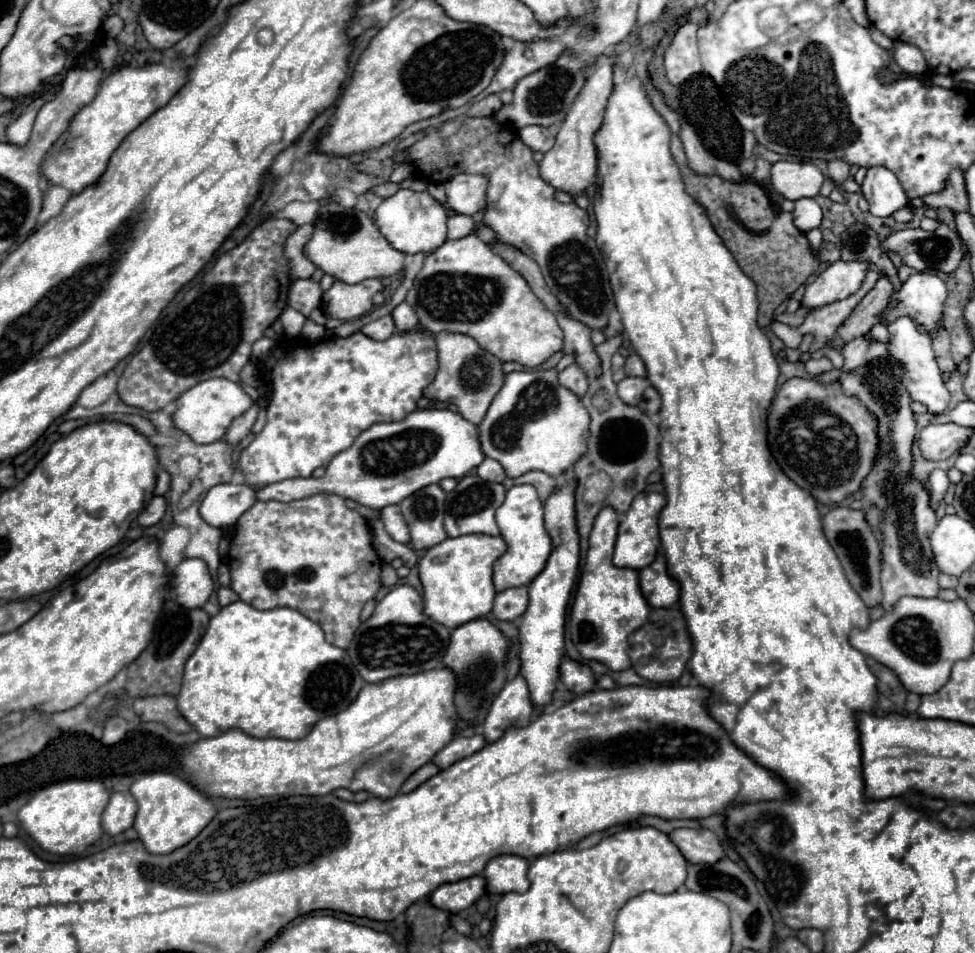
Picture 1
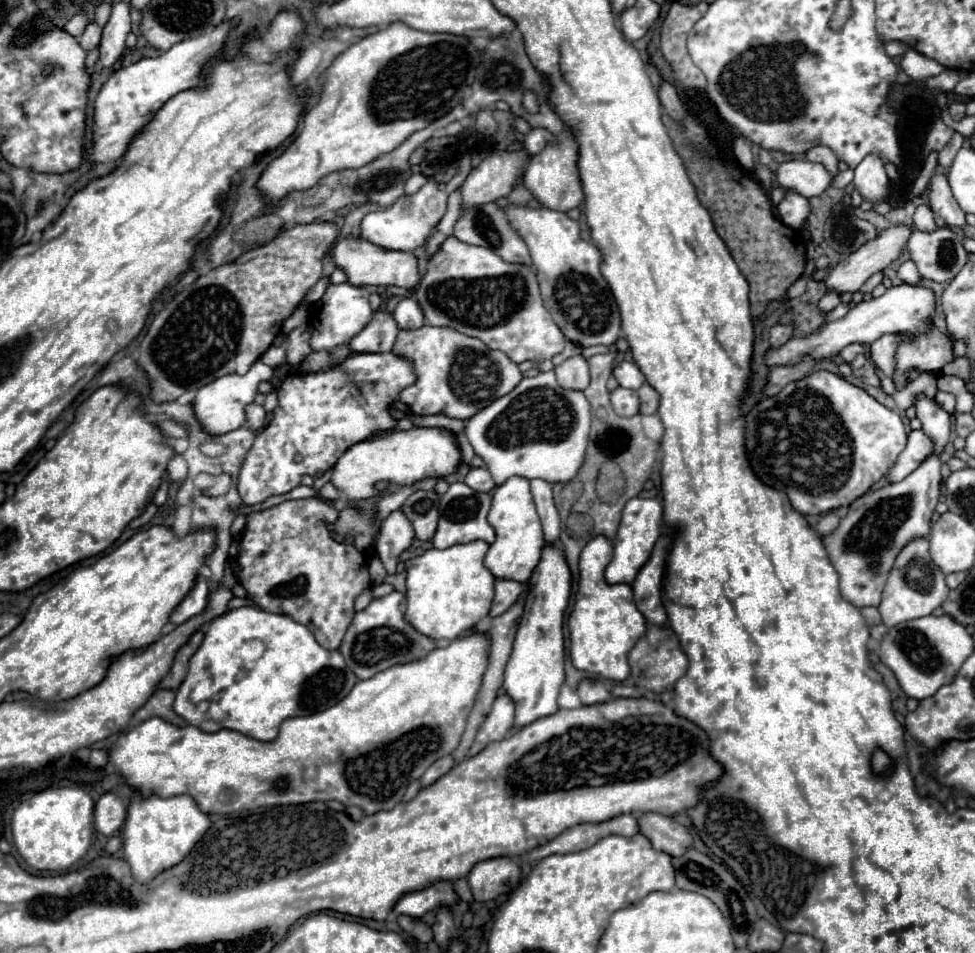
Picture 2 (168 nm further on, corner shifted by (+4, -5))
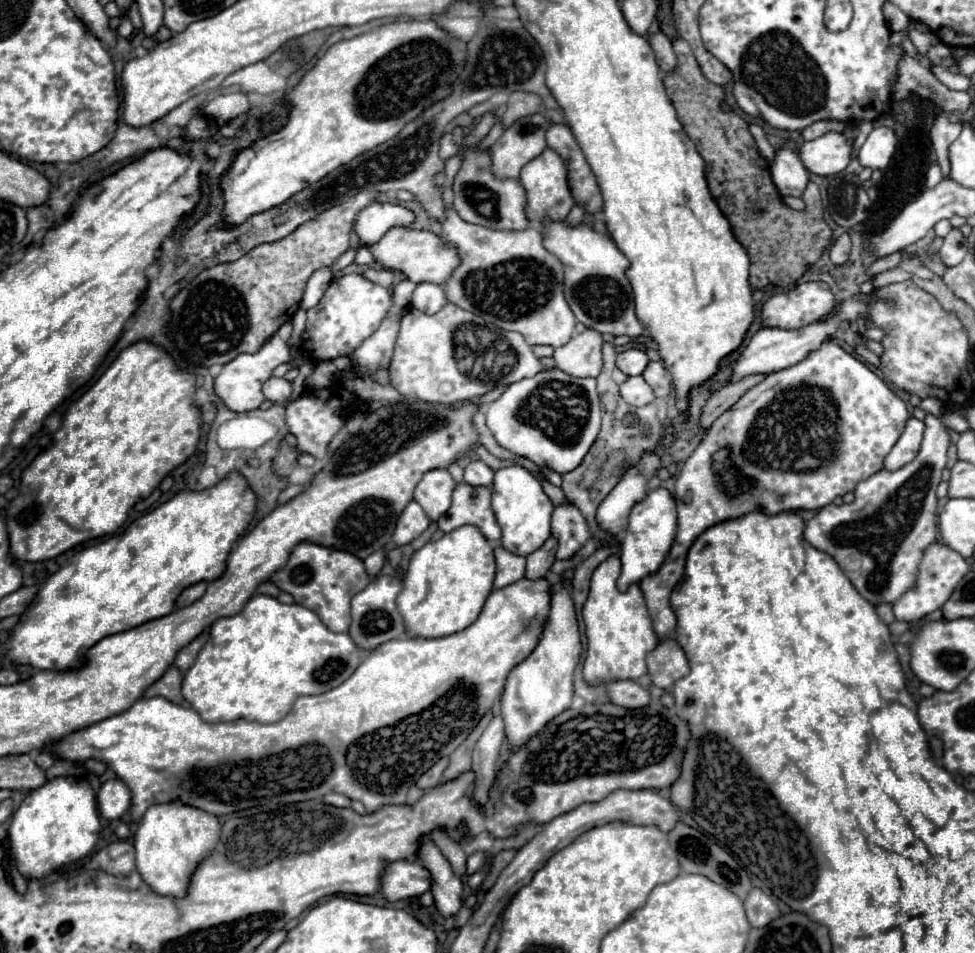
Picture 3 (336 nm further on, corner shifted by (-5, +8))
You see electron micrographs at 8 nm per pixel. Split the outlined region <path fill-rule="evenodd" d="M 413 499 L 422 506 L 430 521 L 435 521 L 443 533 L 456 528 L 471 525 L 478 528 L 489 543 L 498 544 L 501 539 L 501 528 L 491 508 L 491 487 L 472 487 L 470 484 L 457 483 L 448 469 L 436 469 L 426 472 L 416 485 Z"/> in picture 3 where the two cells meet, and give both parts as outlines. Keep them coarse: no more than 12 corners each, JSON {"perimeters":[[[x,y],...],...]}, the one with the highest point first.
{"perimeters":[[[448,469],[430,470],[413,499],[437,523],[456,485]],[[457,483],[437,522],[447,533],[471,525],[498,544],[491,487]]]}

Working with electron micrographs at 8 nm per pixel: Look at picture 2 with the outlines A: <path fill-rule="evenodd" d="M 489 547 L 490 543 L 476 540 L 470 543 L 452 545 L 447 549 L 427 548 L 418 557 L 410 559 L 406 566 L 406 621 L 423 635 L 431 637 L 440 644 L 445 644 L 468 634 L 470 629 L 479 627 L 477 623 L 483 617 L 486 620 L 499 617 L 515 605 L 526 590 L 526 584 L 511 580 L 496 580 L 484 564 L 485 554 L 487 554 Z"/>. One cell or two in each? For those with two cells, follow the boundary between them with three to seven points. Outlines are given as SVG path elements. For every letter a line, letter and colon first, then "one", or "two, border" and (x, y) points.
A: two, border (495, 579), (493, 596), (488, 611), (489, 618)

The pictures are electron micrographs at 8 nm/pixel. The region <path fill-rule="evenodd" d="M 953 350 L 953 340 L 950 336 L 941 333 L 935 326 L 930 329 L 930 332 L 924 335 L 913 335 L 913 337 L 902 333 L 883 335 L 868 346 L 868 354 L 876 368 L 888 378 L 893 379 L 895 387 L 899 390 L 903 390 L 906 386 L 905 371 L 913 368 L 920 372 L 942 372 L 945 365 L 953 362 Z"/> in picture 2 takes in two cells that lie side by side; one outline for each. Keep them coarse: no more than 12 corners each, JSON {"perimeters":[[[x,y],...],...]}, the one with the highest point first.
{"perimeters":[[[935,326],[896,353],[895,387],[904,373],[942,372],[953,340]],[[890,333],[868,346],[870,359],[888,378],[897,375],[896,353],[911,335]]]}

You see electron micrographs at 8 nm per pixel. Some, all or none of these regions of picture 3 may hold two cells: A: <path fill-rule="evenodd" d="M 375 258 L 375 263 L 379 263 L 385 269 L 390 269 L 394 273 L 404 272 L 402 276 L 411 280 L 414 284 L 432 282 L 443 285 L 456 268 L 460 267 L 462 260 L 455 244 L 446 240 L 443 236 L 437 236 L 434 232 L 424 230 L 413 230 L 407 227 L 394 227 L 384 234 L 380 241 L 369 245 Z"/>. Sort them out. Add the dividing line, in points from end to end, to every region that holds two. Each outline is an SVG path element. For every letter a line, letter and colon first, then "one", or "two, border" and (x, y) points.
A: one

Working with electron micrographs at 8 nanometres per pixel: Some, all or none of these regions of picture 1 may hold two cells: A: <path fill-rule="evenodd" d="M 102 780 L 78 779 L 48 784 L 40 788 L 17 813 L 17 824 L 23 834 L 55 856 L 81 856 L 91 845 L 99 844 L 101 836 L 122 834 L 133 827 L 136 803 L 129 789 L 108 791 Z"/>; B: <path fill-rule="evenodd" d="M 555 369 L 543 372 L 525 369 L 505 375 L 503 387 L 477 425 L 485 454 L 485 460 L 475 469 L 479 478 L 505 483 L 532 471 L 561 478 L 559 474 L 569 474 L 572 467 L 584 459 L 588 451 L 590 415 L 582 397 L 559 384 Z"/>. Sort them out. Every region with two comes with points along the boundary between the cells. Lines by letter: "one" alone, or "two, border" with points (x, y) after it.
A: two, border (111, 792), (101, 814), (101, 827), (105, 835)
B: two, border (485, 457), (495, 459), (502, 466), (507, 479)

